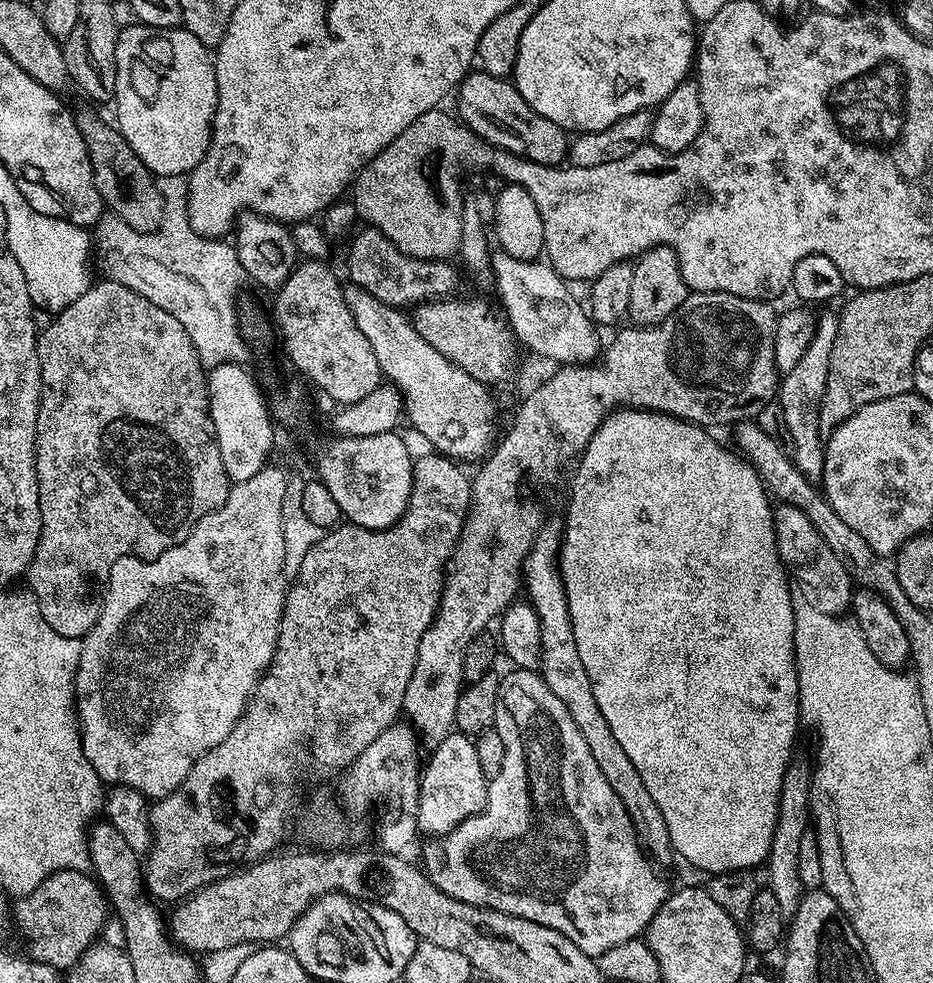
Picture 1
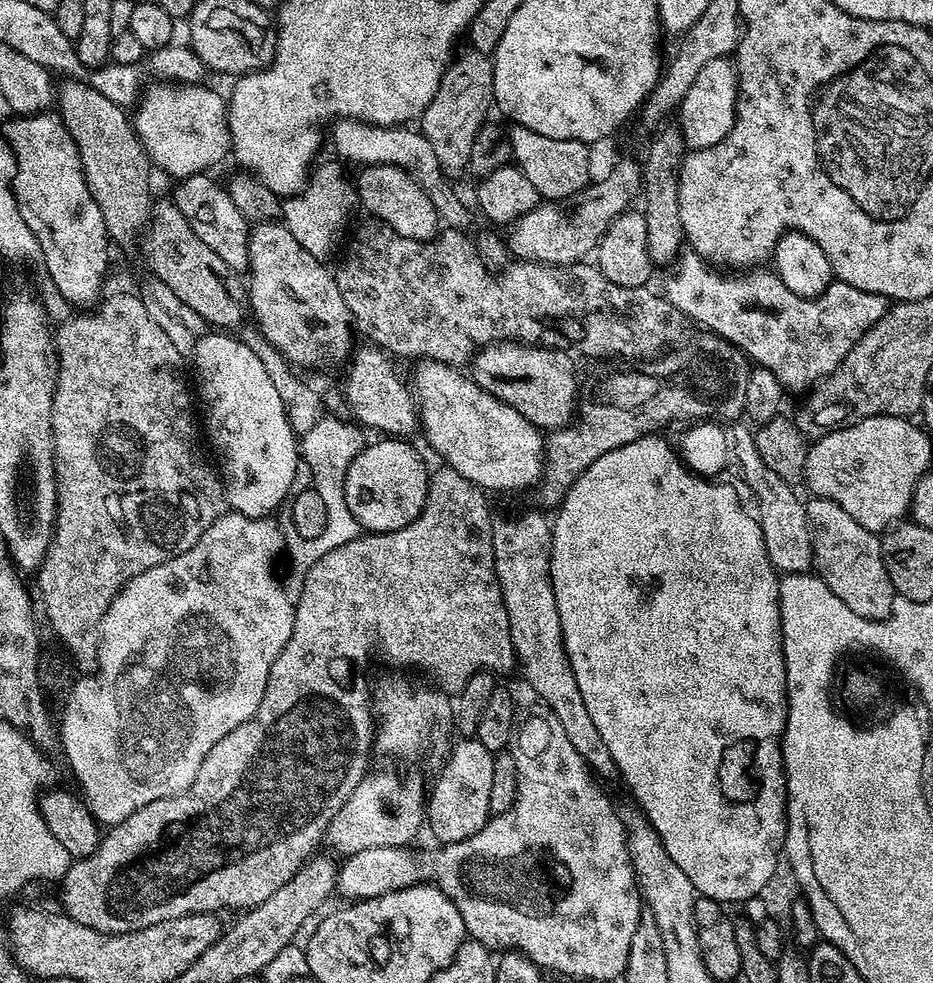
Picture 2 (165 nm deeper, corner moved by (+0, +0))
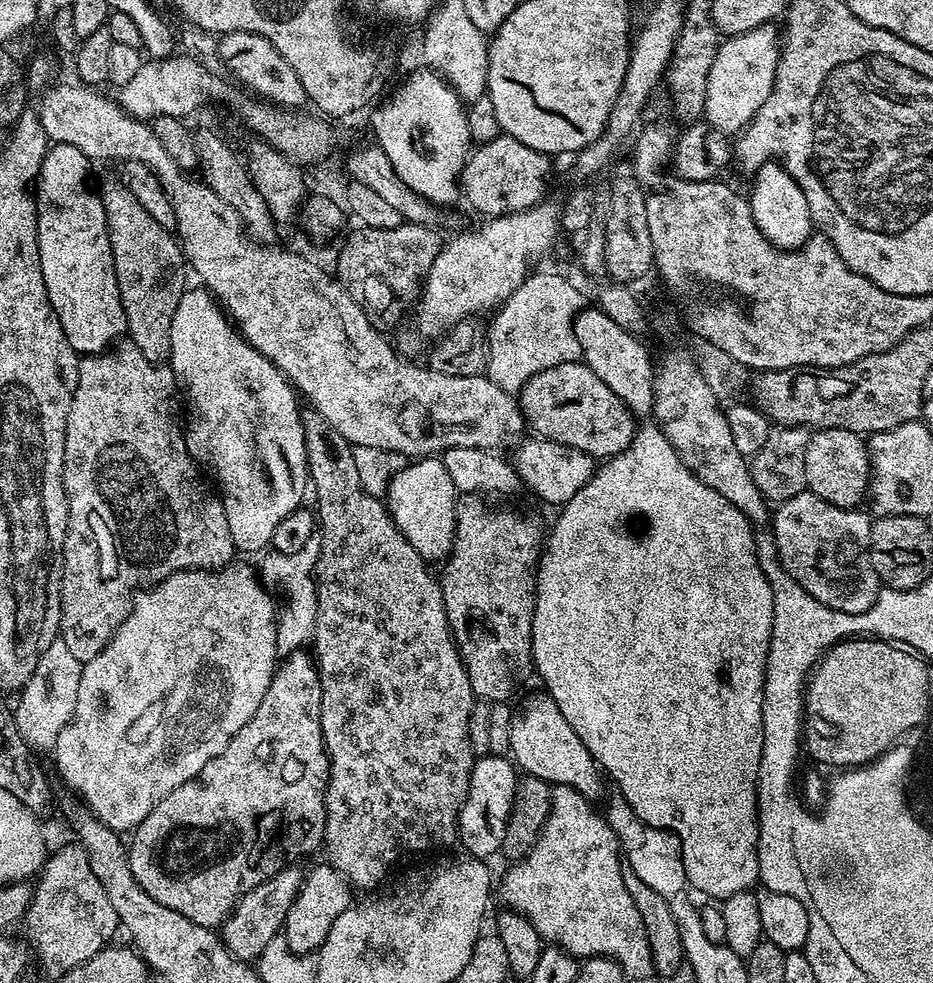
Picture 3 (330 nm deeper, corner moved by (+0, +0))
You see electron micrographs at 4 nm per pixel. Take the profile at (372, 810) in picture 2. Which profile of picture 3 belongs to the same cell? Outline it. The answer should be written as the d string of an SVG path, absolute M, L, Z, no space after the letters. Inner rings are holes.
M300 866L283 868L278 874L254 886L254 890L240 897L222 925L224 947L240 960L259 961L262 950L266 950L266 946L274 937L281 935L284 919L302 886L305 875L305 869L300 869Z

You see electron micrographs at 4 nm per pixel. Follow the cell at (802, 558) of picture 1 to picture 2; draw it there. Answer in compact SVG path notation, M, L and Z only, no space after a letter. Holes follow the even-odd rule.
M742 422L736 430L738 454L746 468L746 476L762 498L762 510L756 514L763 534L767 557L776 571L782 574L809 572L813 569L812 532L809 526L807 505L796 494L797 489L771 470L758 453L755 435Z

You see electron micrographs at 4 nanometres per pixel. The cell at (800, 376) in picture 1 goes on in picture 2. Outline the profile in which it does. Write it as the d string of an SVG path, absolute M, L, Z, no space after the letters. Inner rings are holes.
M691 250L685 251L680 259L676 261L674 267L671 269L672 277L668 280L668 289L666 295L668 301L674 306L678 306L678 310L682 310L682 314L688 317L693 325L701 324L701 329L707 330L711 335L721 336L723 340L729 340L736 348L741 348L744 355L748 357L753 365L770 370L776 375L780 383L784 385L789 393L800 392L804 394L813 386L820 383L824 377L832 373L835 368L840 365L842 358L846 358L846 354L850 354L850 350L858 342L858 338L862 338L862 334L866 330L870 330L870 326L874 326L874 322L878 322L878 318L882 318L882 314L886 314L890 307L890 302L885 296L875 296L866 290L858 290L854 286L850 286L846 282L836 280L829 288L820 296L815 296L807 300L798 294L794 294L790 290L786 290L786 282L782 282L782 278L776 275L775 271L769 270L767 267L757 266L751 270L741 271L739 274L725 274L723 271L717 270L708 261L702 259L696 252Z

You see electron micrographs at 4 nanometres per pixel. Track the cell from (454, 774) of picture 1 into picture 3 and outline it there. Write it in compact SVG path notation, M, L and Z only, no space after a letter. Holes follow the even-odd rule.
M481 756L472 765L468 779L468 793L460 807L460 816L456 820L459 843L464 843L463 851L470 856L489 858L497 855L506 834L510 810L516 797L518 768L508 756Z

